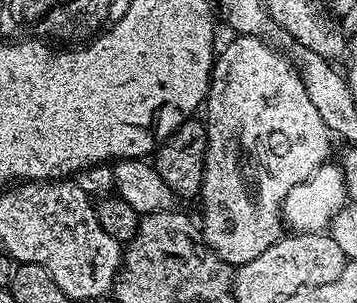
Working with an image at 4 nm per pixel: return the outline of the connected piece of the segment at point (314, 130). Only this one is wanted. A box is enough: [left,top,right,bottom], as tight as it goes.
[201,36,333,267]

